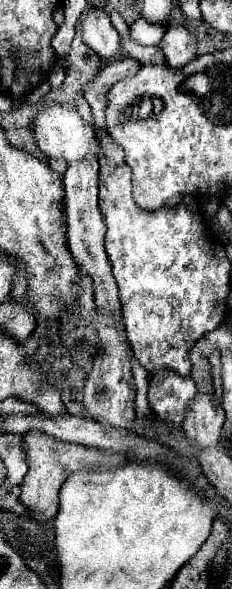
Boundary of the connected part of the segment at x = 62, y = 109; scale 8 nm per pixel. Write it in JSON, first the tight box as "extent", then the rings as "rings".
{"extent":[35,103,101,163],"rings":[[[53,103],[39,109],[35,119],[35,141],[47,159],[65,159],[67,163],[73,163],[101,157],[101,143],[97,141],[93,127],[77,115],[77,109],[67,105]]]}

